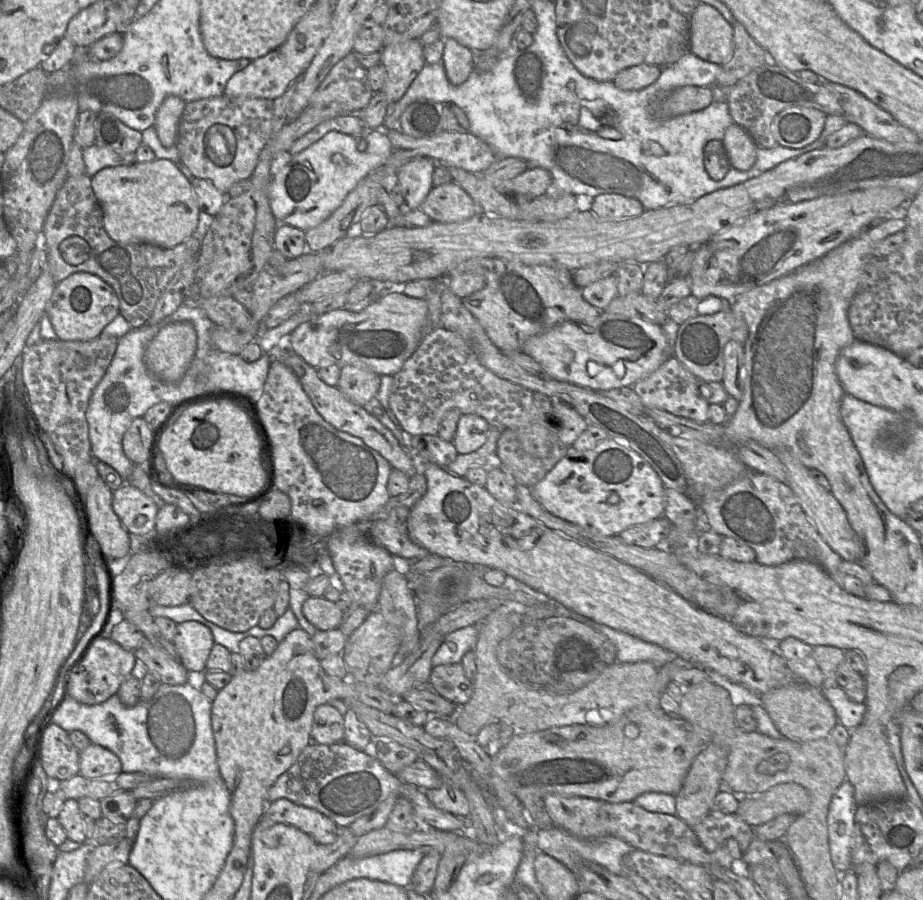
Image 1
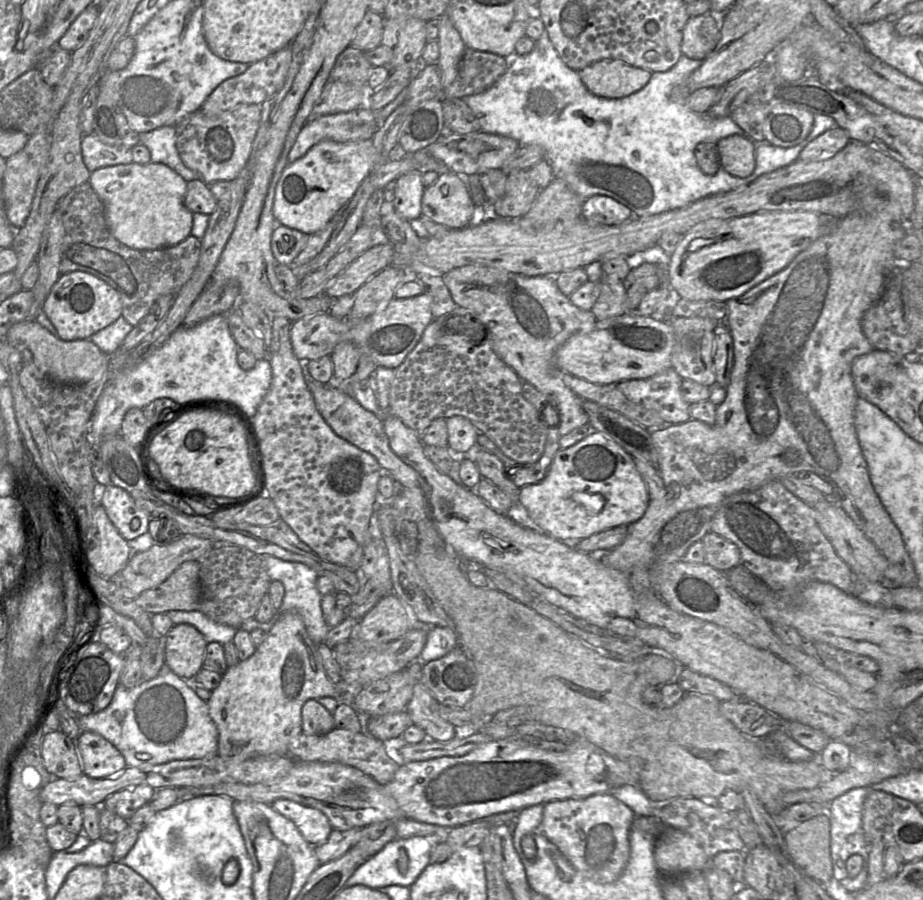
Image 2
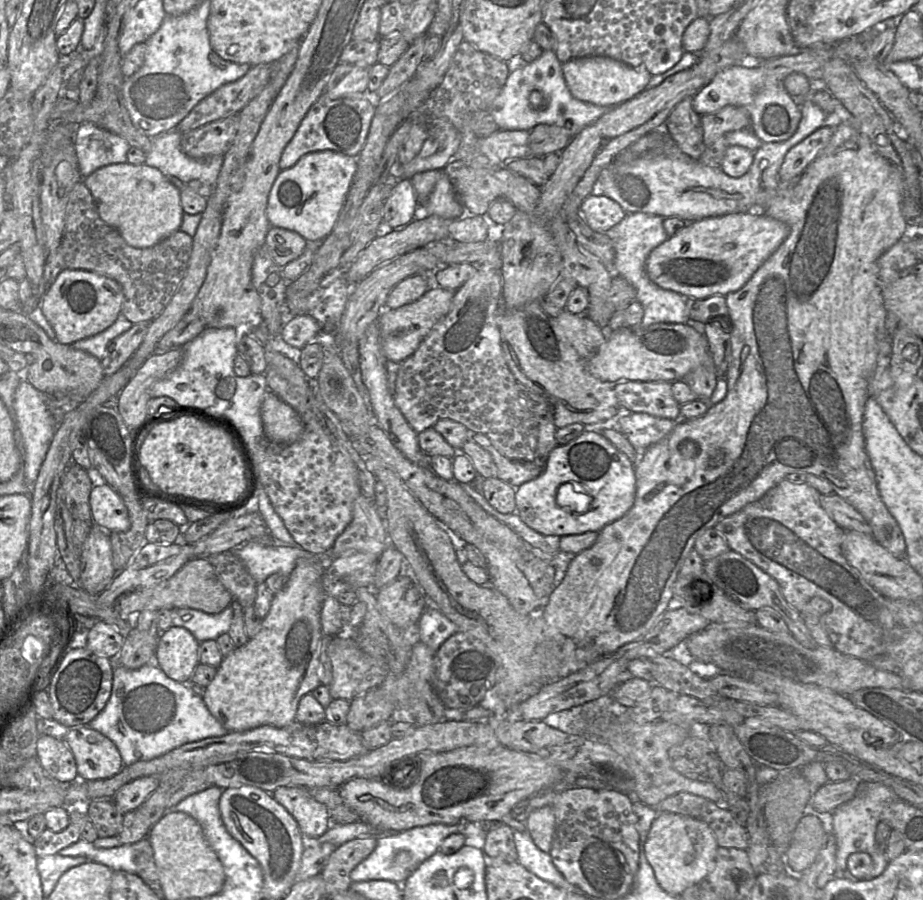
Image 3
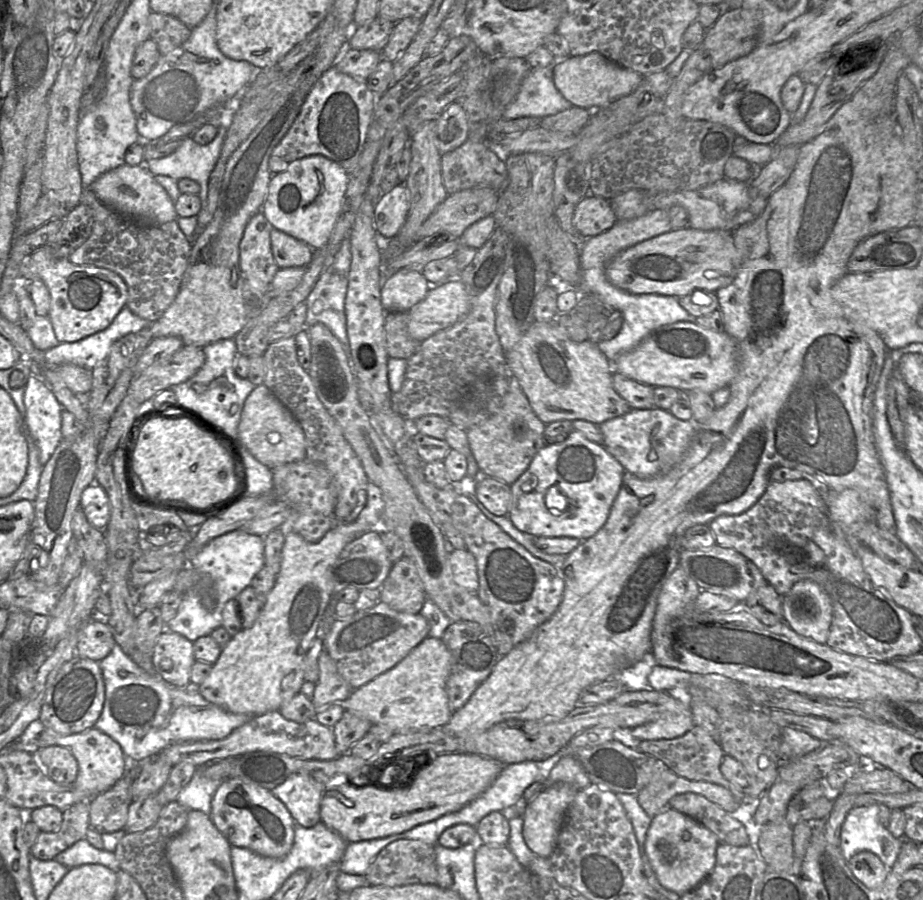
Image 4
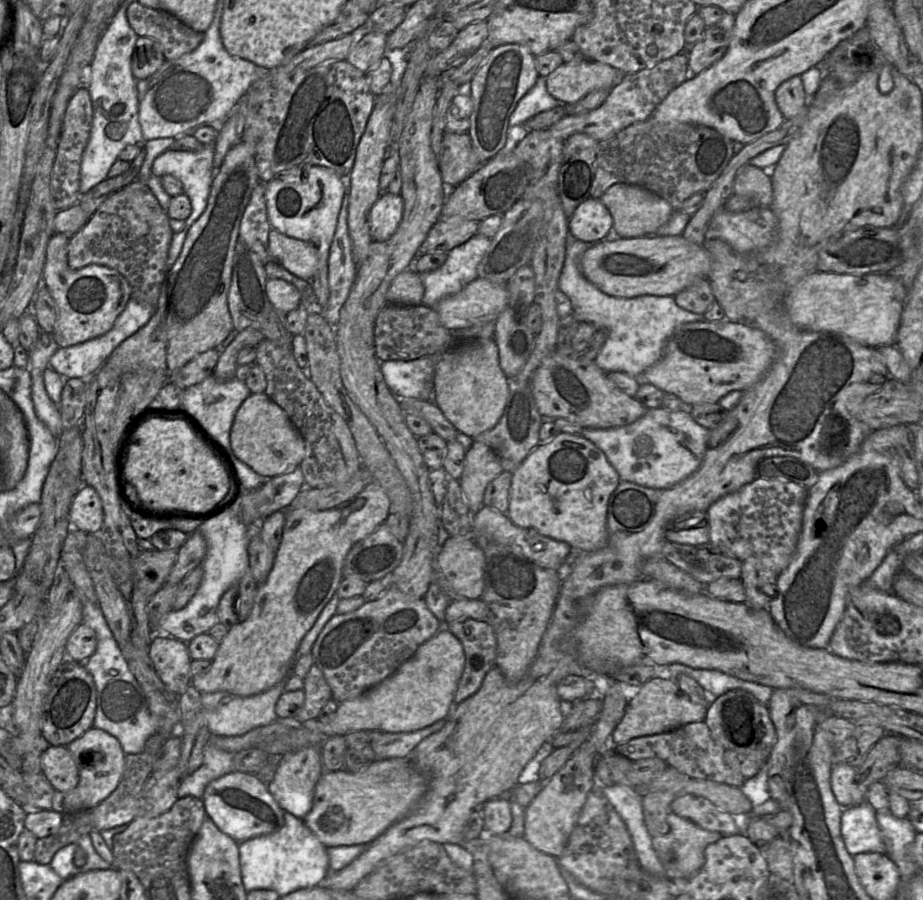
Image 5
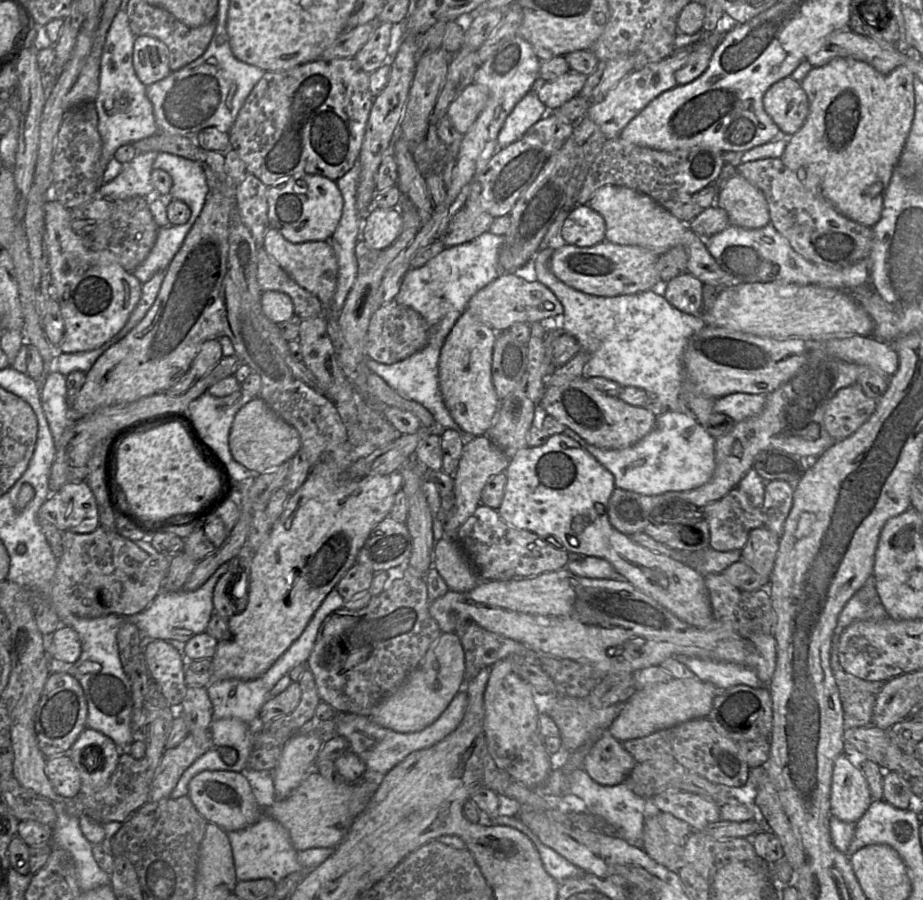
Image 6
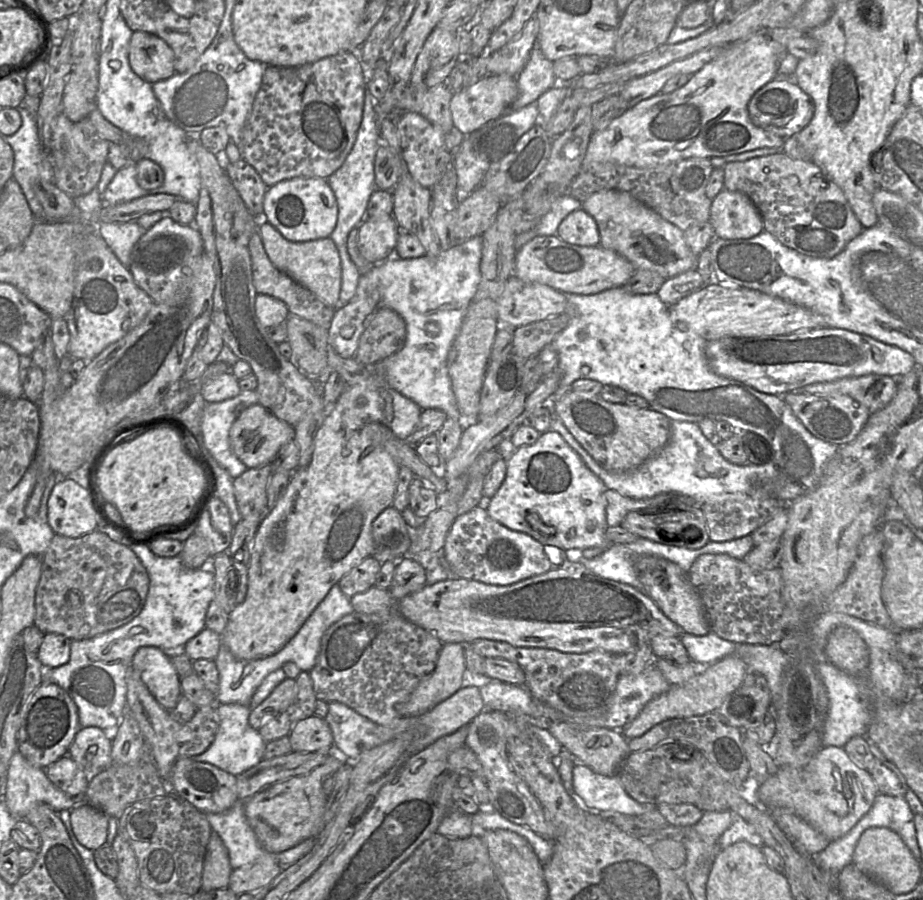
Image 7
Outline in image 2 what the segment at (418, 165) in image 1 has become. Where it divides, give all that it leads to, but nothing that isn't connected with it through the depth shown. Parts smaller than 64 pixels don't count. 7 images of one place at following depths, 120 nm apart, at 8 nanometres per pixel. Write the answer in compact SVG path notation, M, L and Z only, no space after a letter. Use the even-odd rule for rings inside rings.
M418 171L408 172L396 180L395 197L392 207L395 212L408 221L418 220L421 214L421 200L425 187Z

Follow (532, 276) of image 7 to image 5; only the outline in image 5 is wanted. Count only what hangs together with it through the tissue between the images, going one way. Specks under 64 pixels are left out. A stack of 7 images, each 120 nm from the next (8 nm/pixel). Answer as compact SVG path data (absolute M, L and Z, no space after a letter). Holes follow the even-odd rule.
M675 236L639 238L607 237L585 251L581 258L585 278L601 292L616 298L638 296L672 296L691 286L698 279L708 279L711 255L703 247Z

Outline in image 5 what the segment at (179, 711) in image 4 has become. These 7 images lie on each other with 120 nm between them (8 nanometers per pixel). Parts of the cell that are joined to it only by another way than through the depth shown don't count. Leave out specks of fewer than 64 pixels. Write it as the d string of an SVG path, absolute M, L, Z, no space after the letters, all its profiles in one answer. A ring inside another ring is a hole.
M81 600L83 604L82 623L94 630L97 646L94 654L84 663L92 675L97 705L93 727L102 729L118 739L125 754L139 754L144 751L146 741L157 733L157 720L149 711L144 693L128 662L110 631L98 603ZM282 680L270 689L259 694L241 697L226 691L202 693L202 707L206 723L212 736L242 736L249 731L267 726L279 718L275 712L277 700L284 692L286 681Z

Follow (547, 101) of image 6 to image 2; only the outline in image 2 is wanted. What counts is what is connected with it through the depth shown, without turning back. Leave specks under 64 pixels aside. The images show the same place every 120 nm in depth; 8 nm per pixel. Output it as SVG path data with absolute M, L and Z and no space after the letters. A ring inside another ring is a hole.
M604 59L577 71L583 84L594 95L618 99L642 89L652 72L622 60Z

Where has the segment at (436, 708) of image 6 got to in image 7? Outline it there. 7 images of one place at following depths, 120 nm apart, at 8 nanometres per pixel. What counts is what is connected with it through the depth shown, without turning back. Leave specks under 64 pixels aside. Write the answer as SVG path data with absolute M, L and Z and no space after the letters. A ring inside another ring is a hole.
M443 644L436 668L421 680L408 699L396 704L399 717L422 715L450 698L467 683L464 645Z

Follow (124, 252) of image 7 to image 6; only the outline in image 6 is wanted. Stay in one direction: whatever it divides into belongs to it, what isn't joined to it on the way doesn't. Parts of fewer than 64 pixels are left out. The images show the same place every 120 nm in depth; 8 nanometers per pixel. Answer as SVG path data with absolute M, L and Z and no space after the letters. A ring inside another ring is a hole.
M189 222L187 225L173 225L160 228L156 243L150 254L134 270L133 275L144 284L156 273L165 272L180 250L193 224L194 222Z

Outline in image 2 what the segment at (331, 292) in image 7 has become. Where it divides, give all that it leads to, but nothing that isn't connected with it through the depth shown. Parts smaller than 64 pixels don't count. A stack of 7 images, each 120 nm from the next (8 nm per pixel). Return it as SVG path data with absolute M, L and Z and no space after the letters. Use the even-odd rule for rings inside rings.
M277 223L272 234L271 249L278 263L291 266L302 252L308 241L308 235Z

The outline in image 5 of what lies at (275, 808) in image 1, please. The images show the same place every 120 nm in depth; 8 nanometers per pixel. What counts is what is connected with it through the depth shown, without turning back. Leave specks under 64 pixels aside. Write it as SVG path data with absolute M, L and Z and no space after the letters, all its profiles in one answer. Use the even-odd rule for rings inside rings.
M308 746L278 758L278 766L273 780L267 788L277 804L284 810L303 820L313 804L315 786L325 771L321 761L321 748Z

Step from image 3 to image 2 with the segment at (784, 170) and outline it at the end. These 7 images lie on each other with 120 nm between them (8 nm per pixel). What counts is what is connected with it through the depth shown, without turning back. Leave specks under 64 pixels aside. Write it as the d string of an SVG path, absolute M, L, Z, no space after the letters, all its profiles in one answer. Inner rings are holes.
M837 126L831 128L812 140L801 151L799 160L812 161L832 157L850 142L846 130Z

